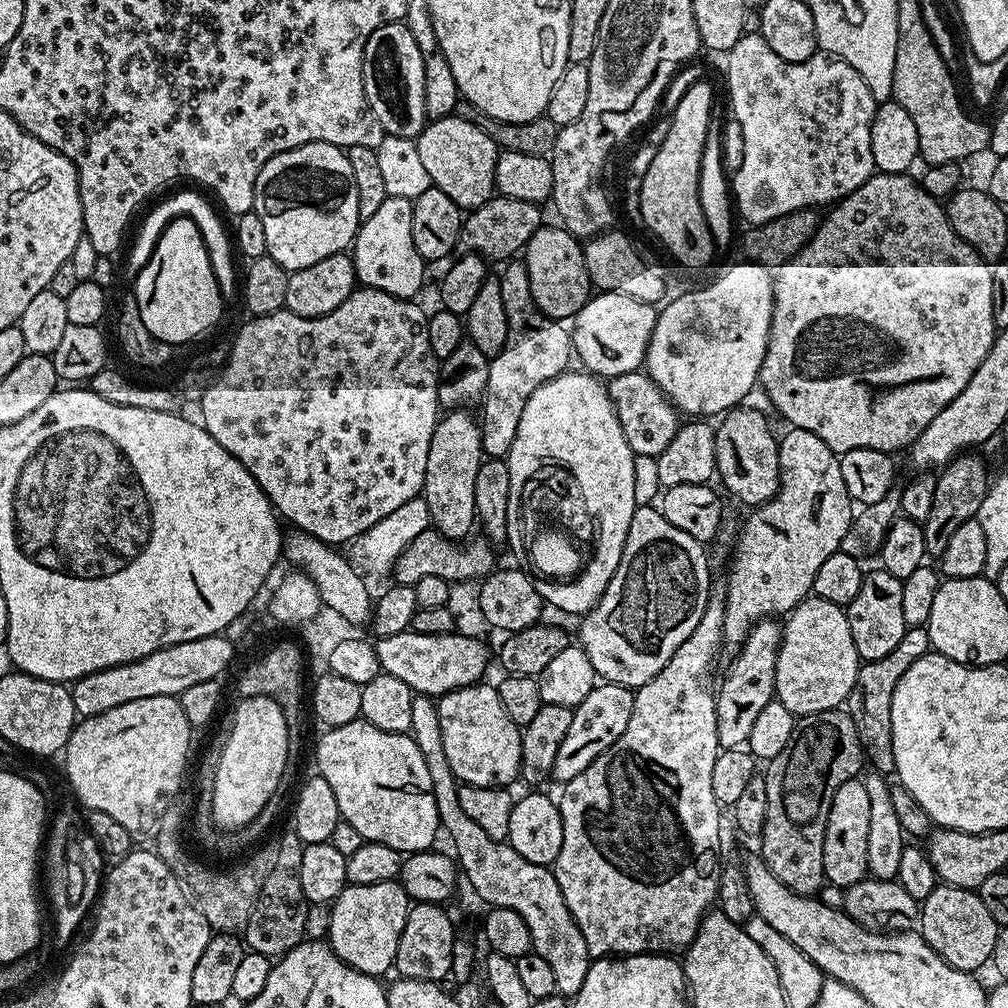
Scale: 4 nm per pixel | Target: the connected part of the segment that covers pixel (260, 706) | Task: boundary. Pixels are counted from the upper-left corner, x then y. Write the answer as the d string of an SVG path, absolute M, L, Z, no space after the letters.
M245 696L239 701L236 713L232 716L232 729L228 732L228 741L220 752L220 761L216 764L216 777L212 780L212 816L227 830L239 830L251 824L260 811L272 804L272 795L282 788L284 773L288 767L288 723L282 706L269 696Z

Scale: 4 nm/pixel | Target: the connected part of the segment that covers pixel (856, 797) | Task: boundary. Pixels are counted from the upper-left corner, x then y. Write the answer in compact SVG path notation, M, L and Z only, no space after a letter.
M863 779L842 782L842 786L838 786L838 794L834 794L830 802L830 814L826 818L826 838L822 842L822 866L827 883L846 889L868 876L866 850L870 845L866 837L869 830L870 798L866 795Z

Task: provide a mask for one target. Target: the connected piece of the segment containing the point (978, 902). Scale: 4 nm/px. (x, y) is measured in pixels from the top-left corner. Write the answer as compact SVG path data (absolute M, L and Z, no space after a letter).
M940 882L920 904L918 931L950 966L975 973L976 968L983 964L985 967L991 961L998 925L990 918L990 910L986 910L979 891Z

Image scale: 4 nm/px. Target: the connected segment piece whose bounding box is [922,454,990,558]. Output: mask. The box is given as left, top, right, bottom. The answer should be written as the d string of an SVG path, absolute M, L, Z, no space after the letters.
M961 454L939 469L934 486L934 503L930 509L930 518L922 525L924 529L924 551L929 557L938 558L946 550L950 538L962 526L962 522L976 519L978 506L986 498L990 487L988 468L976 457L976 454Z

